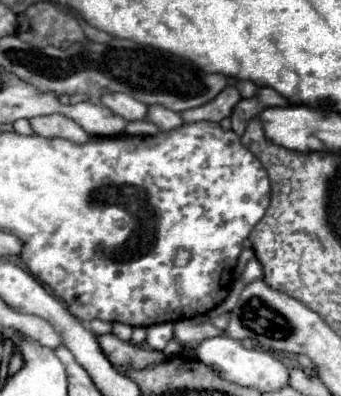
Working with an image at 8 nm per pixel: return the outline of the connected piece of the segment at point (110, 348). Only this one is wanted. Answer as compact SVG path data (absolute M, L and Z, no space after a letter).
M112 333L106 335L98 335L98 345L102 349L102 353L106 355L106 359L112 365L124 365L124 367L146 367L150 363L160 363L164 361L164 355L160 351L154 349L138 349L136 345L118 339Z

